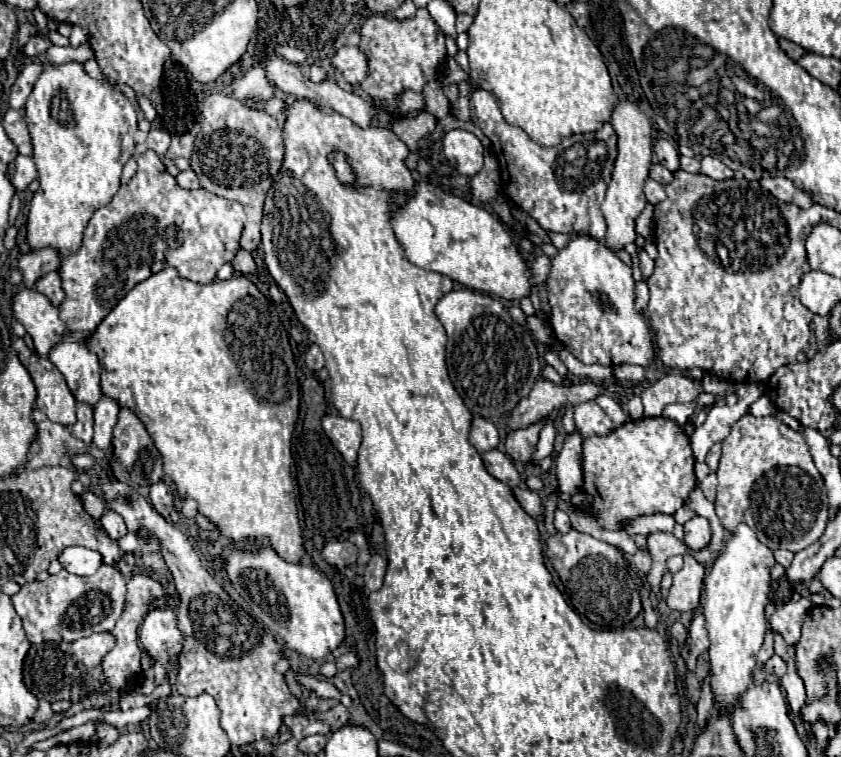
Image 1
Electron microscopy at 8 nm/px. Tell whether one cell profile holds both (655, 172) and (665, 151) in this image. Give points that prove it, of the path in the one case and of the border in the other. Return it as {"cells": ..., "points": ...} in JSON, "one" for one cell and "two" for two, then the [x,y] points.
{"cells":"two","points":[[655,161],[657,163],[663,164],[666,168],[668,168],[668,170],[670,170],[670,172],[674,173]]}

